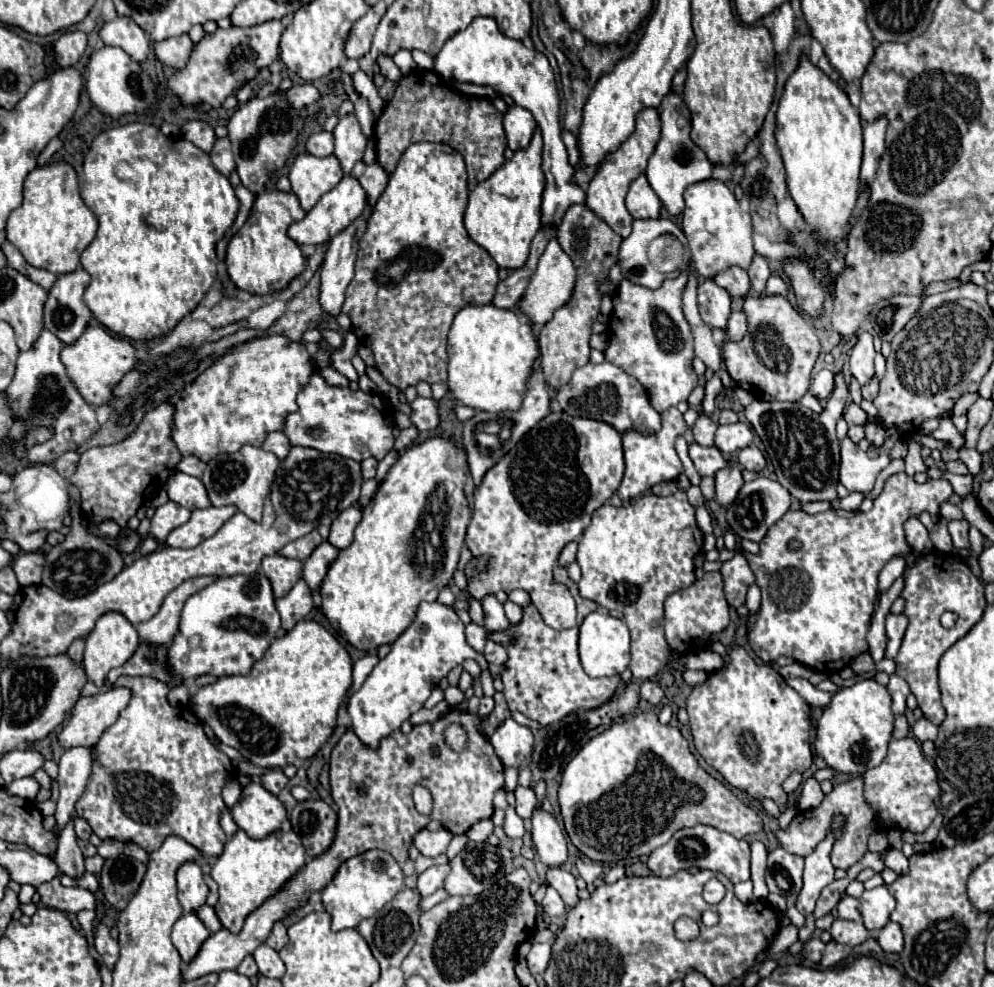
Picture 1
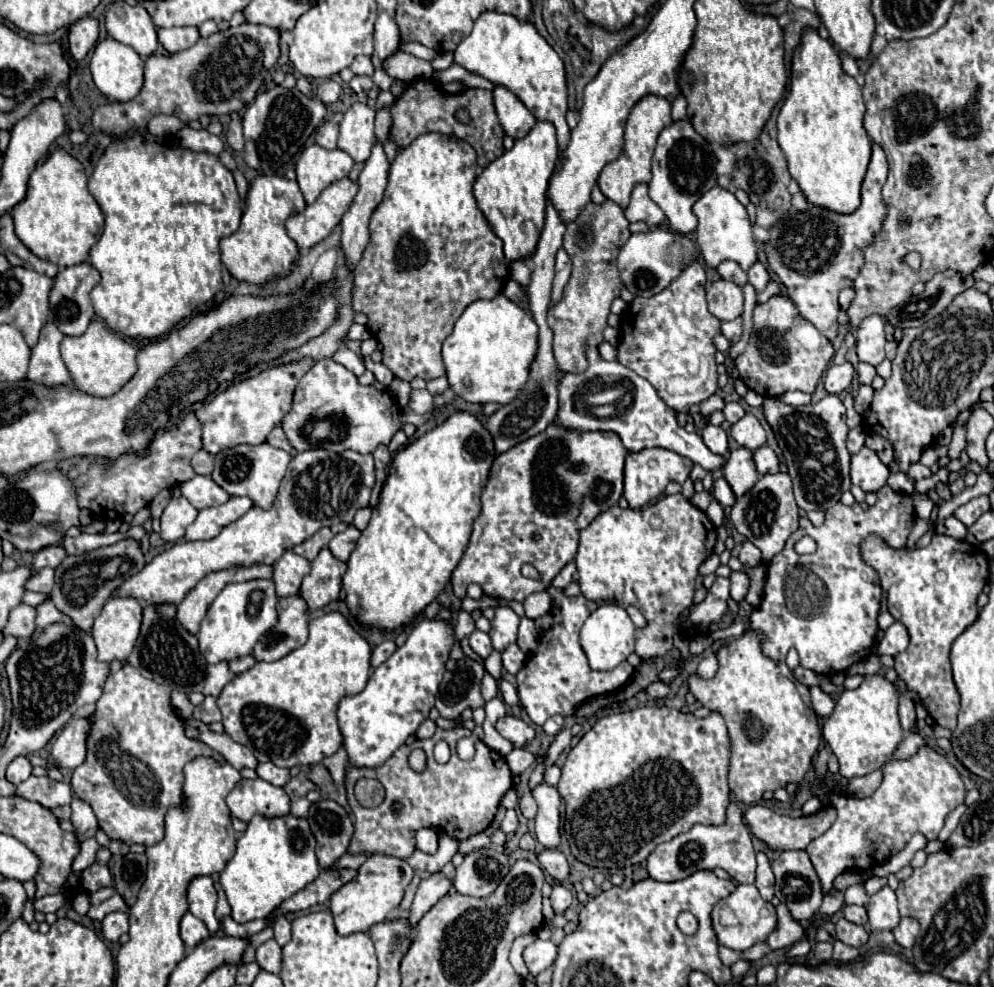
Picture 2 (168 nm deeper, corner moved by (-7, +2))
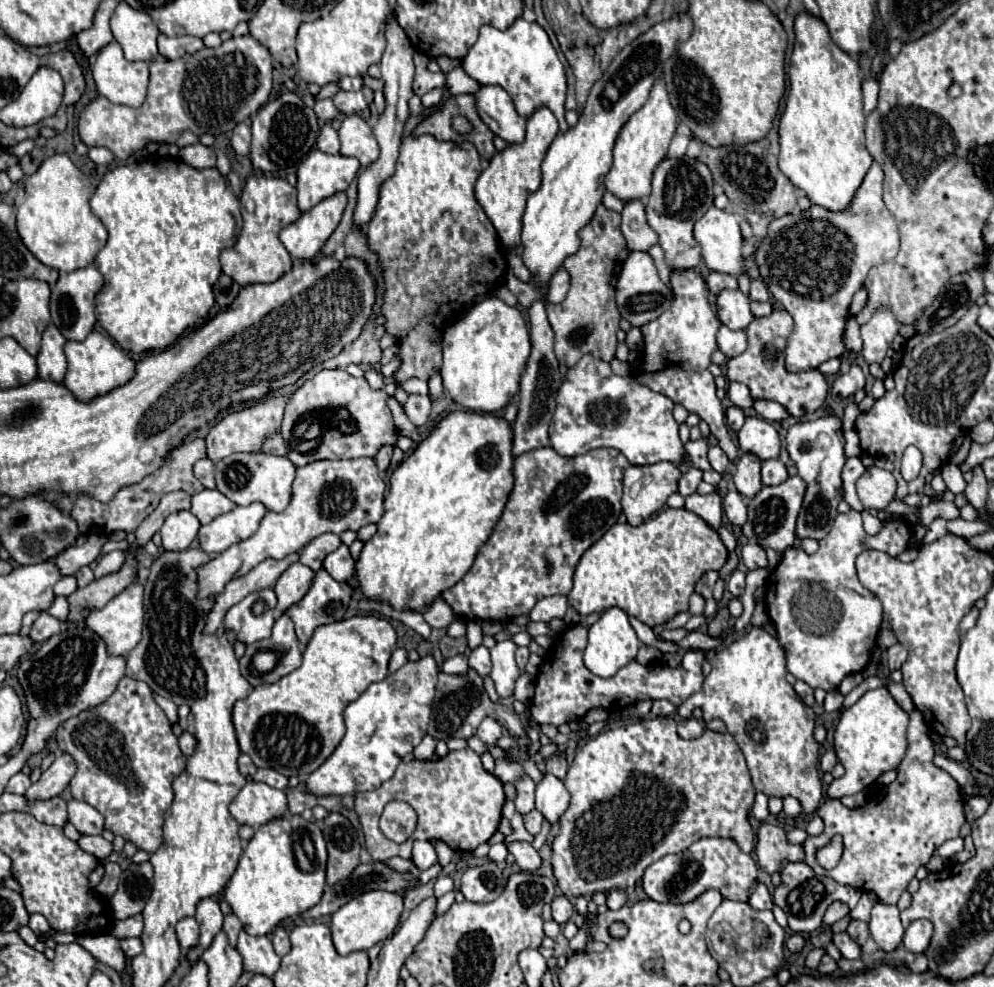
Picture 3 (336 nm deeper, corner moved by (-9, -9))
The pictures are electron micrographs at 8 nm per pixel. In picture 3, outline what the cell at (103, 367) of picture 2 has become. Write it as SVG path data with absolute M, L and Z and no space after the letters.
M91 331L83 341L67 341L65 357L67 357L67 373L63 383L81 401L91 401L99 395L105 395L115 387L125 385L135 375L135 361L129 359L127 353L113 339L109 339L99 331Z

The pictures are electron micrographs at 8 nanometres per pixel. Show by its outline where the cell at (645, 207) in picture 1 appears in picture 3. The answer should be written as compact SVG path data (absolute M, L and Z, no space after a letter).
M639 199L627 201L621 215L621 233L625 235L629 251L649 251L657 243L657 233L647 225L643 203Z

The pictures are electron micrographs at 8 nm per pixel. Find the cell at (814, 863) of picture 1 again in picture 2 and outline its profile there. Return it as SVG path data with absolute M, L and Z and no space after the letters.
M925 746L907 760L889 760L883 768L883 782L869 798L849 798L845 794L831 794L829 804L837 810L835 824L807 846L807 854L821 880L823 894L833 890L837 874L847 870L865 872L871 866L885 862L889 856L905 848L913 834L921 832L935 840L943 828L945 816L965 800L965 788L959 772Z

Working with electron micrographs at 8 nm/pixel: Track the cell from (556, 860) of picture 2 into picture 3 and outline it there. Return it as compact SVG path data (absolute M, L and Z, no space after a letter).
M513 841L513 843L505 843L507 851L515 857L517 865L523 871L535 871L537 867L541 867L541 857L539 853L525 841Z

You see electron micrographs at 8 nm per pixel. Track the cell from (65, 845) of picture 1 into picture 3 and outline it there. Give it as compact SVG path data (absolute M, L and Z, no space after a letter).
M71 799L69 801L69 821L77 827L81 835L101 835L103 833L103 815L89 803Z

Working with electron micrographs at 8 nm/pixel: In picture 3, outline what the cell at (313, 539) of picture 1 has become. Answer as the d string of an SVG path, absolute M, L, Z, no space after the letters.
M335 533L319 535L319 537L313 539L309 545L303 547L299 561L301 561L303 565L311 567L313 571L319 571L321 565L323 565L323 559L325 559L331 551L335 551L339 545L341 545L339 535L335 535Z

